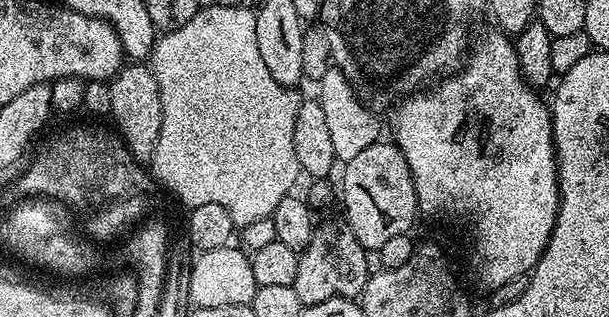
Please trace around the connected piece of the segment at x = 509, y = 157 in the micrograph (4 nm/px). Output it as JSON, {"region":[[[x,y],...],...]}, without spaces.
{"region":[[[502,31],[494,32],[489,34],[484,41],[479,41],[476,45],[474,42],[470,46],[469,52],[462,62],[461,72],[458,74],[460,77],[456,81],[440,80],[438,83],[432,84],[426,91],[420,92],[416,97],[408,95],[402,98],[390,110],[390,112],[392,111],[392,135],[390,134],[390,136],[393,138],[393,144],[405,155],[405,163],[409,163],[409,171],[413,175],[413,183],[417,191],[419,213],[423,215],[428,213],[431,217],[444,217],[447,221],[456,221],[457,224],[464,225],[471,232],[471,237],[475,240],[475,245],[479,248],[480,253],[479,277],[487,284],[488,290],[501,287],[501,283],[509,283],[509,279],[517,279],[517,275],[530,274],[535,264],[543,258],[543,249],[549,243],[555,221],[559,218],[559,166],[555,156],[555,136],[551,126],[551,110],[548,102],[546,100],[543,102],[535,94],[538,92],[533,88],[531,82],[524,77],[517,61],[514,40]]]}

